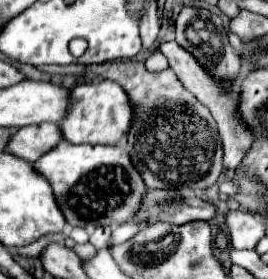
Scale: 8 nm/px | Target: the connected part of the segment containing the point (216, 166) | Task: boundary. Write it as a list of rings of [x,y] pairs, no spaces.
[[[110,61],[102,65],[66,65],[66,67],[36,67],[42,73],[84,77],[96,73],[102,79],[112,79],[132,97],[136,105],[136,123],[128,133],[128,151],[132,163],[144,177],[148,189],[180,189],[190,187],[204,191],[212,187],[222,175],[222,141],[216,123],[208,109],[192,97],[184,87],[180,89],[178,77],[172,69],[150,73],[138,61]]]

